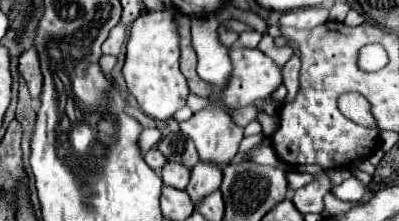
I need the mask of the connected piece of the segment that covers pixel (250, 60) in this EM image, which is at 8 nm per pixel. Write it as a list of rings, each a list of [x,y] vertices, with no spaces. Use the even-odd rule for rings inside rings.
[[[231,48],[233,78],[223,92],[223,102],[237,110],[257,100],[271,96],[281,84],[283,74],[275,62],[261,50],[249,48]]]

